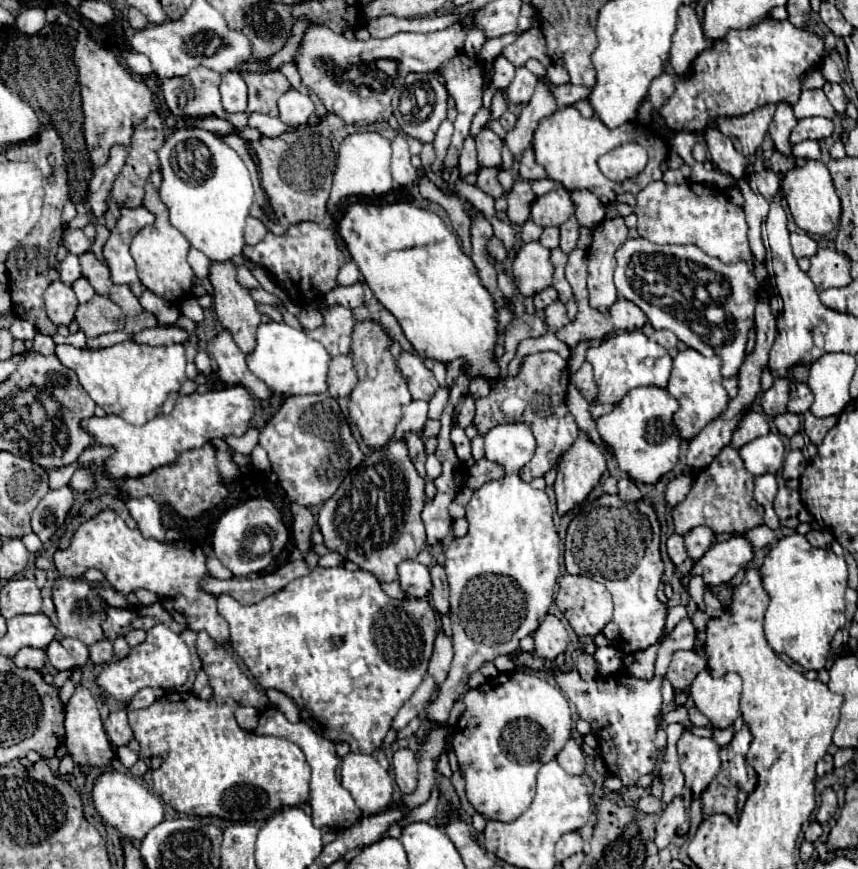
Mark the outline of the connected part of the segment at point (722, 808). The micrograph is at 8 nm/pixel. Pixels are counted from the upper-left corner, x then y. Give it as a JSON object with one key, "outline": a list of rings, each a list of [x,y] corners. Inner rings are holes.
{"outline":[[[740,731],[740,733],[736,733],[736,737],[734,737],[732,743],[724,745],[724,747],[720,749],[722,767],[720,767],[720,771],[718,771],[718,777],[714,777],[714,781],[710,783],[710,787],[700,795],[704,815],[728,813],[734,821],[738,821],[748,793],[752,793],[754,787],[756,787],[756,773],[754,773],[754,769],[746,763],[748,743],[750,743],[750,733],[748,733],[748,731]]]}

